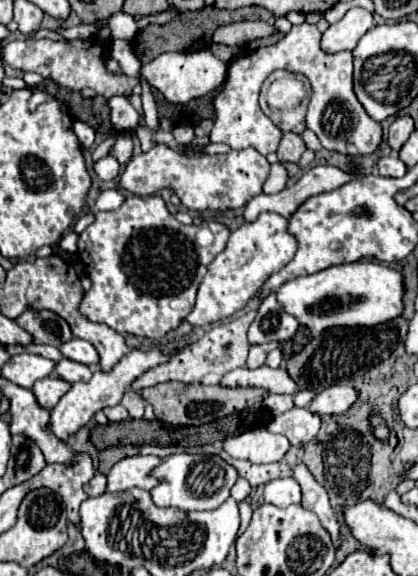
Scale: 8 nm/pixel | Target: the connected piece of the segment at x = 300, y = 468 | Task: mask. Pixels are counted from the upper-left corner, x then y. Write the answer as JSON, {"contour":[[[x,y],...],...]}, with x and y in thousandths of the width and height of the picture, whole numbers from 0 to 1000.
{"contour":[[[727,806],[703,809],[703,830],[713,833],[713,840],[722,847],[722,878],[746,885],[761,896],[766,910],[785,920],[799,951],[813,951],[813,944],[818,944],[813,910],[809,910],[809,899],[789,878],[780,851],[751,833],[751,826],[742,823],[742,816]]]}

